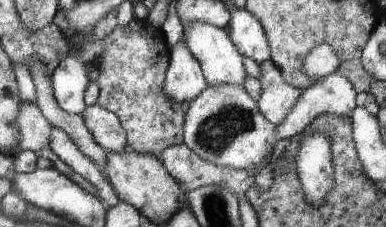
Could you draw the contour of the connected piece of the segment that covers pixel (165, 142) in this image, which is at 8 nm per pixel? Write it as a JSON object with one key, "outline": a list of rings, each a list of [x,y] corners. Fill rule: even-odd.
{"outline":[[[135,16],[130,24],[118,26],[101,40],[104,51],[99,55],[93,77],[98,83],[99,95],[97,103],[106,110],[118,116],[126,132],[127,144],[138,154],[152,154],[160,158],[160,152],[168,146],[180,146],[183,143],[183,128],[185,125],[185,113],[182,104],[174,102],[172,98],[166,98],[162,88],[166,80],[166,71],[169,65],[169,47],[161,30],[152,28],[147,20],[138,22]]]}

